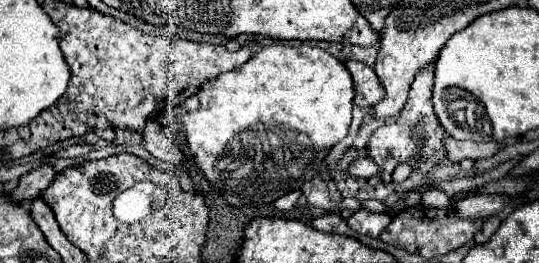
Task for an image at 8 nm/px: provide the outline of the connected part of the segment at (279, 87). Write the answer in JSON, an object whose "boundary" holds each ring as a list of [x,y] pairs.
{"boundary":[[[271,45],[261,49],[257,55],[253,55],[243,67],[233,69],[229,73],[221,73],[219,77],[207,81],[199,93],[197,93],[201,107],[195,113],[187,113],[183,117],[175,117],[173,113],[169,115],[157,115],[155,119],[169,125],[169,121],[179,121],[183,125],[183,131],[187,135],[189,147],[195,155],[195,163],[201,167],[201,171],[207,175],[209,183],[213,183],[225,197],[225,201],[229,205],[249,205],[249,203],[273,203],[279,197],[283,197],[285,193],[291,193],[295,189],[301,189],[305,181],[313,179],[319,173],[321,163],[325,161],[329,149],[339,143],[343,137],[347,137],[349,133],[349,125],[351,125],[351,109],[353,109],[353,97],[355,97],[355,89],[353,89],[353,79],[351,73],[347,71],[345,63],[337,57],[333,57],[331,53],[319,49],[319,47],[285,47],[285,45]]]}

